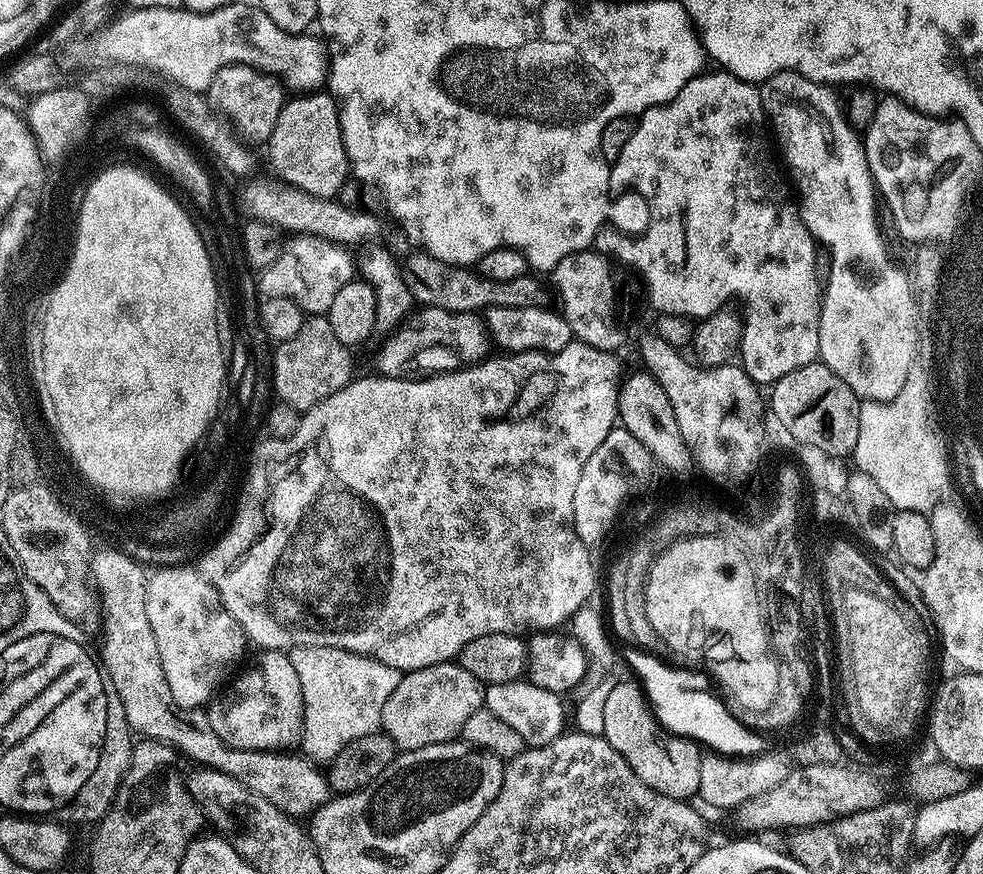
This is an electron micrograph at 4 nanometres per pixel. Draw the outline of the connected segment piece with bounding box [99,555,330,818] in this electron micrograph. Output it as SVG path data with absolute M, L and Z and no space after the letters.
M100 556L100 582L107 593L108 608L110 611L110 626L114 627L114 640L109 641L108 648L102 652L103 665L112 665L106 675L113 680L114 688L122 700L122 707L126 712L128 724L133 733L141 737L154 740L171 746L177 752L185 752L192 760L197 760L197 765L205 768L213 768L222 774L230 774L238 782L245 784L251 792L266 798L278 810L282 810L287 816L293 818L311 817L319 811L330 799L328 777L322 771L321 765L315 760L309 760L303 754L297 754L292 750L277 750L274 752L255 752L254 750L242 750L230 748L210 726L207 715L203 711L189 711L187 708L179 708L170 694L170 686L166 686L166 674L162 670L162 658L158 658L158 642L154 642L154 630L150 630L150 618L146 618L146 582L148 576L145 573L145 565L136 563L132 557L123 560L122 556Z

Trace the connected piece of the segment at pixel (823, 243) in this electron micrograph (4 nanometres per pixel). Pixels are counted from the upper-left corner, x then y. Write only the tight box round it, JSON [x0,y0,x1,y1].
[759,72,922,401]

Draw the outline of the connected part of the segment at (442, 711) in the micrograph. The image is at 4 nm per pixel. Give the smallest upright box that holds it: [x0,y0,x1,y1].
[380,662,485,752]

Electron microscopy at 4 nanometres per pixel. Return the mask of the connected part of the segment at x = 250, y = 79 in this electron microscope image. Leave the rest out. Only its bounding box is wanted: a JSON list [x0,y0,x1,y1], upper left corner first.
[206,64,286,142]

